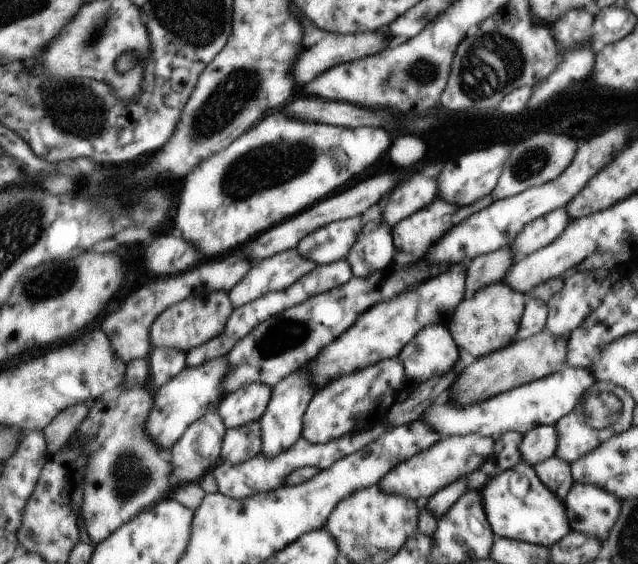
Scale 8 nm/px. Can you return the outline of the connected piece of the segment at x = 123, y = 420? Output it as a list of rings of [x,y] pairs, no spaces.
[[[132,385],[119,389],[96,400],[88,418],[79,426],[80,434],[86,438],[84,448],[90,454],[86,498],[82,502],[81,514],[94,548],[144,508],[150,508],[154,502],[162,500],[170,488],[171,451],[160,450],[146,432],[146,418],[150,414],[148,410],[152,410],[152,402],[154,398],[144,387]]]

